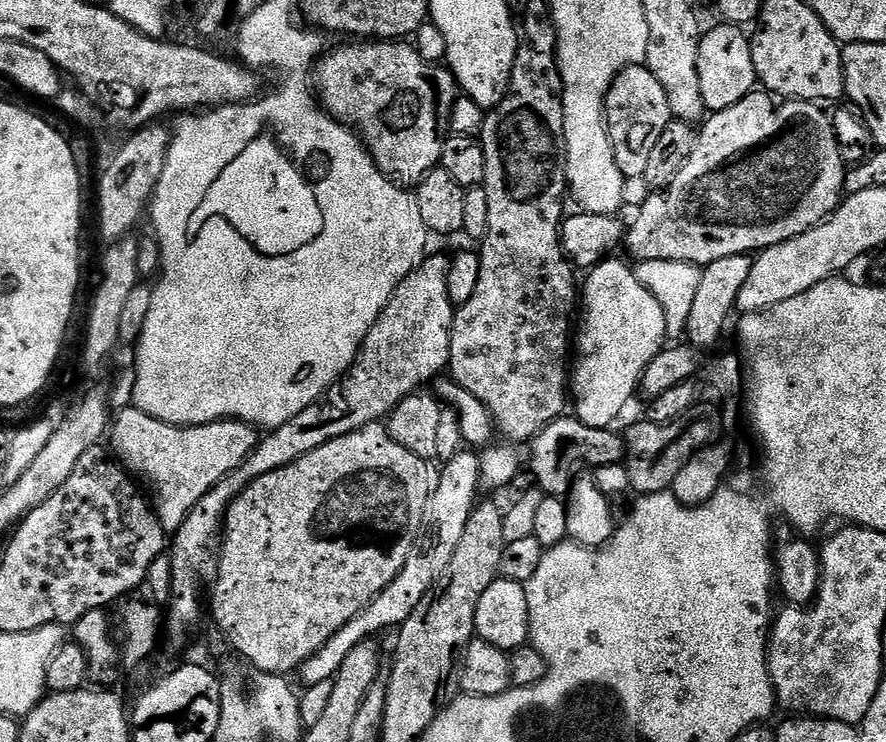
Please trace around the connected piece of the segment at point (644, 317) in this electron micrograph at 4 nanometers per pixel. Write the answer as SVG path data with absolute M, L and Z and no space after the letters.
M605 258L587 273L588 281L582 284L582 311L580 316L580 345L574 348L574 363L570 368L570 400L574 405L576 403L575 419L581 420L586 426L594 426L595 428L612 428L615 420L624 412L624 407L632 400L632 395L637 395L640 387L640 376L646 370L646 366L650 366L650 362L666 347L667 336L670 336L670 330L666 326L666 314L662 310L662 306L658 302L658 298L654 298L654 294L650 290L646 290L646 286L642 286L642 282L638 282L635 271L631 267L627 268L622 261L617 258Z

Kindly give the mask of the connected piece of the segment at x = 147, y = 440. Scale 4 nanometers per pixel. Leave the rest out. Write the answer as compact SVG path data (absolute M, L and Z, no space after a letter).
M139 406L124 408L117 416L115 413L110 424L110 440L111 436L110 448L115 459L129 473L135 474L141 481L144 479L148 483L147 491L154 501L156 516L160 519L160 525L163 526L165 533L168 534L175 534L178 531L182 522L186 522L190 510L194 510L194 506L198 506L200 499L215 484L222 482L222 478L230 475L255 450L258 443L257 429L240 420L219 420L213 424L181 426L167 424L158 418L147 416Z

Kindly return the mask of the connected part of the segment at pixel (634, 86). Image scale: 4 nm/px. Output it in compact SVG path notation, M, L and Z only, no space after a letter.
M647 66L627 68L614 78L604 103L604 120L608 124L608 137L618 170L622 170L626 178L643 178L650 153L654 151L658 138L662 138L662 130L673 121L670 102L666 102L666 90L662 90L658 78L650 74Z

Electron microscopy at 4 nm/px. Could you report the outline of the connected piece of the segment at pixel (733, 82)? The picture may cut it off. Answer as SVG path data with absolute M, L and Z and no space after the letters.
M720 22L717 28L703 33L698 46L698 83L702 86L702 102L709 113L721 112L734 102L742 102L757 87L752 41L743 27Z

